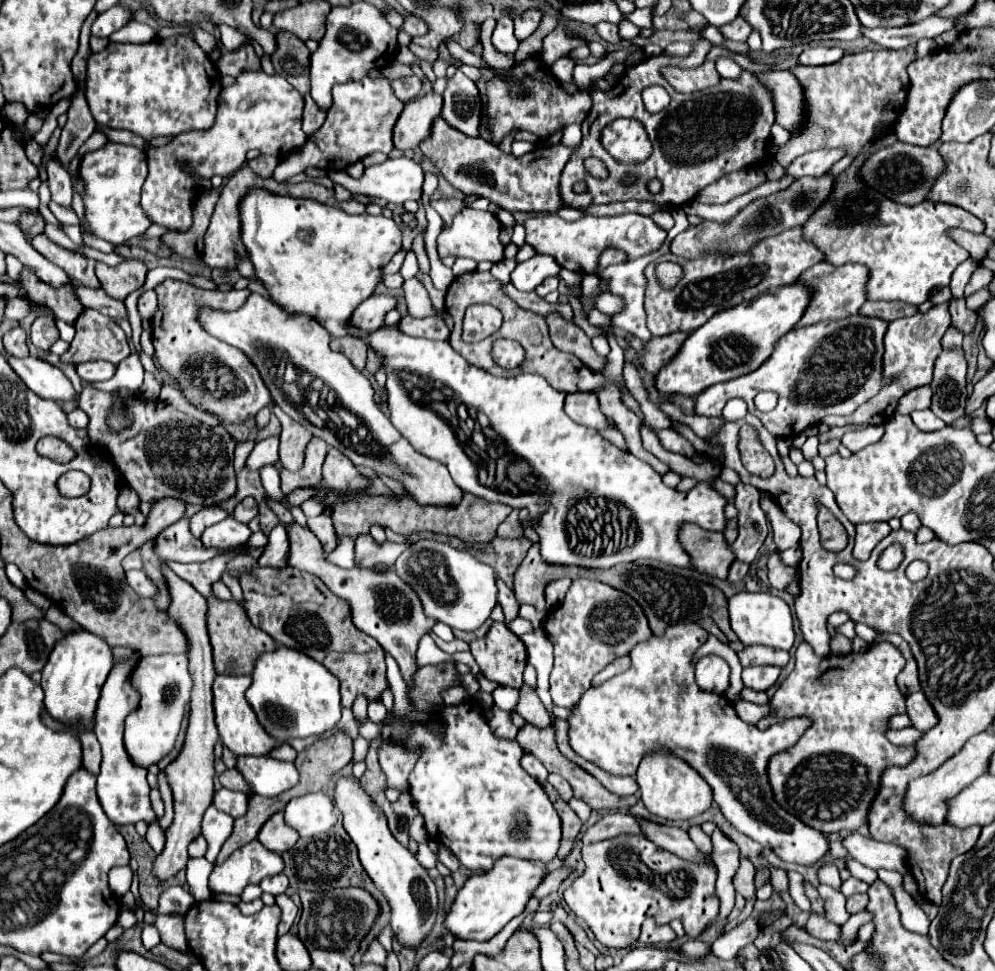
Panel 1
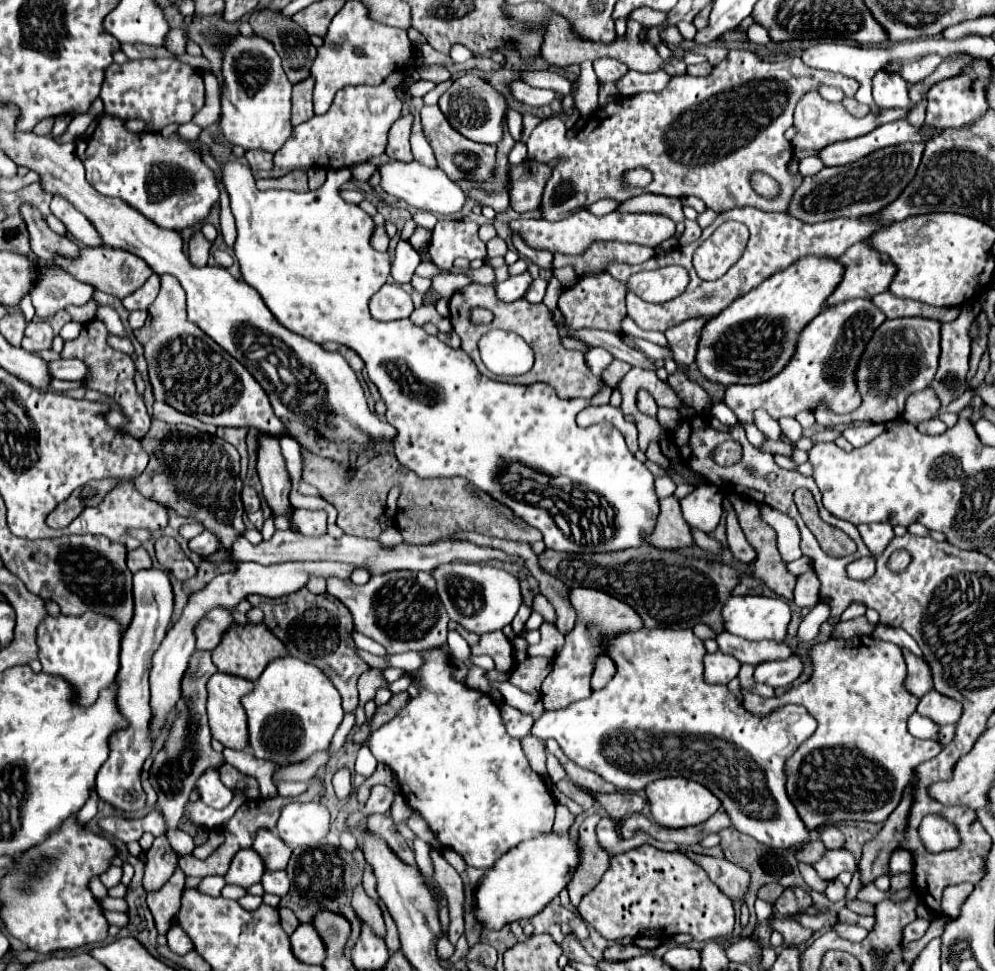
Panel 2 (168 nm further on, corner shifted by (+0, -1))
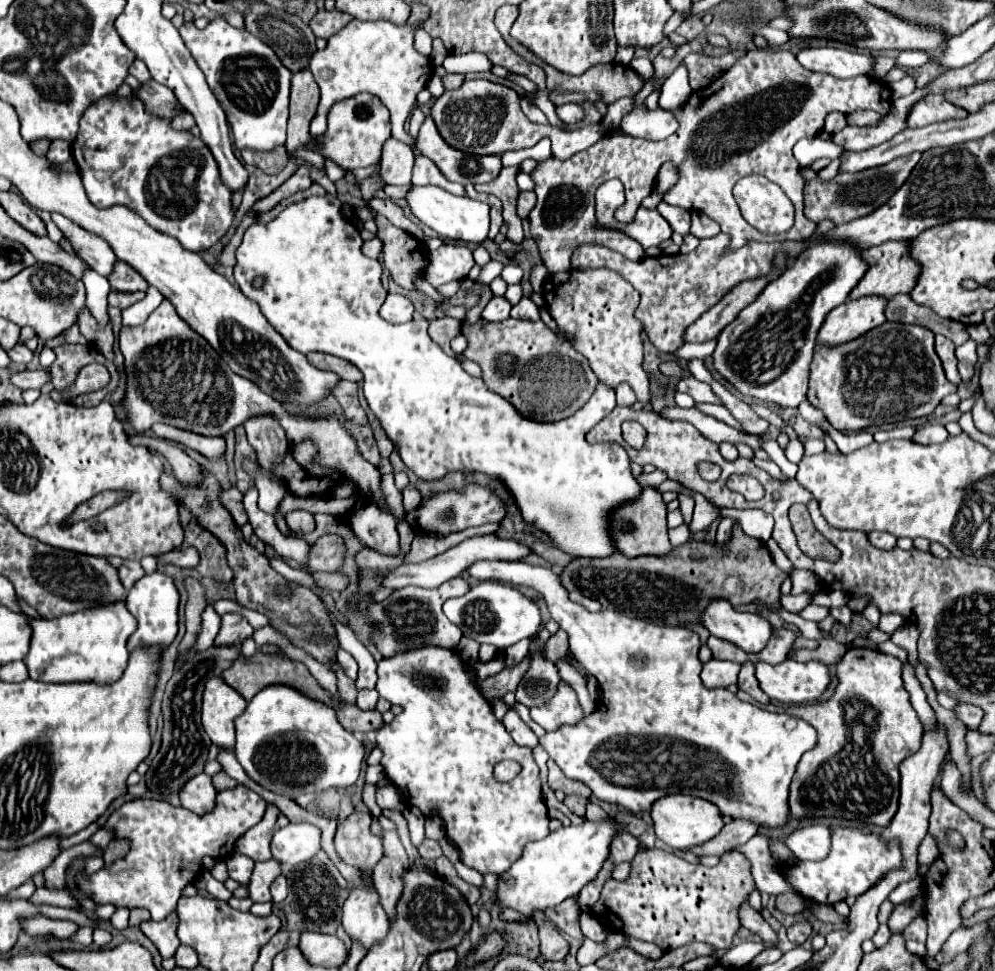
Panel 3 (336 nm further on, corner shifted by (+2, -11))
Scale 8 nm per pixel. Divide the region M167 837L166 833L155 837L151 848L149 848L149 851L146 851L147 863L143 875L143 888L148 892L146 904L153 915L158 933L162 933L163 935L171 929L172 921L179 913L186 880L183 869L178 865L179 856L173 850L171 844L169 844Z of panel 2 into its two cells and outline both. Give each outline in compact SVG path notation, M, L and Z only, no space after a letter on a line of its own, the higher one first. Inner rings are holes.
M166 833L155 837L151 848L146 851L147 863L143 875L143 888L148 893L163 886L178 866L179 856L169 844L167 837Z
M178 865L163 886L147 893L146 904L153 915L158 933L165 935L171 929L174 917L179 913L185 877L183 869Z

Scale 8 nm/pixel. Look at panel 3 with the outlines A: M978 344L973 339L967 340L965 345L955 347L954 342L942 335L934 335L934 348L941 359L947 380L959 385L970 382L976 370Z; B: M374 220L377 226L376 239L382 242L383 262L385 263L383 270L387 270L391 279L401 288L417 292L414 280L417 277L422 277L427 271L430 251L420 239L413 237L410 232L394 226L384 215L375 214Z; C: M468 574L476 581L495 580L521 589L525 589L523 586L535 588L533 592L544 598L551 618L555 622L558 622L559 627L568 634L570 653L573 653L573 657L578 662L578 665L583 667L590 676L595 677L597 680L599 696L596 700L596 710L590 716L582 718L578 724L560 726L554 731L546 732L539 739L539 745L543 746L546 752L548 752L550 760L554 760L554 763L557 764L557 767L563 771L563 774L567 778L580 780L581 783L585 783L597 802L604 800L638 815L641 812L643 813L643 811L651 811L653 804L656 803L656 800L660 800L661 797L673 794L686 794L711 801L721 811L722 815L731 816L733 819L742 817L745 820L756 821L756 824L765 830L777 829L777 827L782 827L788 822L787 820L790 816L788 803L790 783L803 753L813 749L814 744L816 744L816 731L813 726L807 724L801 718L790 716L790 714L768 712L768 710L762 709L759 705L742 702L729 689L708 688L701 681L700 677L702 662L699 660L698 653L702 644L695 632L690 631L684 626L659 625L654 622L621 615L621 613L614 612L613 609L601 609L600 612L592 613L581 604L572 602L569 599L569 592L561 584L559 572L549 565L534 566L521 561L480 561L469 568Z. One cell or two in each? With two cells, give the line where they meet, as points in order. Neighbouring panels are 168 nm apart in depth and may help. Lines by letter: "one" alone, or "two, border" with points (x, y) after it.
A: two, border (956, 347), (956, 368), (962, 381)
B: one
C: one

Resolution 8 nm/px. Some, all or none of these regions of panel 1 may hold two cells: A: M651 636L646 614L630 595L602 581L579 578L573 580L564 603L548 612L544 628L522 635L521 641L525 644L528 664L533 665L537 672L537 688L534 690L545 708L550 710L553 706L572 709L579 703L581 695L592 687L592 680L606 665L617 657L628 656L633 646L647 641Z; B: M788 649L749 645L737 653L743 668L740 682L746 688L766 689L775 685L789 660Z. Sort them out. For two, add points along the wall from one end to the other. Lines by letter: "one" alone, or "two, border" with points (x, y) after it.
A: two, border (544, 628), (543, 630), (553, 647), (553, 664), (548, 678), (549, 696), (553, 705)
B: two, border (744, 667), (766, 664), (782, 667)

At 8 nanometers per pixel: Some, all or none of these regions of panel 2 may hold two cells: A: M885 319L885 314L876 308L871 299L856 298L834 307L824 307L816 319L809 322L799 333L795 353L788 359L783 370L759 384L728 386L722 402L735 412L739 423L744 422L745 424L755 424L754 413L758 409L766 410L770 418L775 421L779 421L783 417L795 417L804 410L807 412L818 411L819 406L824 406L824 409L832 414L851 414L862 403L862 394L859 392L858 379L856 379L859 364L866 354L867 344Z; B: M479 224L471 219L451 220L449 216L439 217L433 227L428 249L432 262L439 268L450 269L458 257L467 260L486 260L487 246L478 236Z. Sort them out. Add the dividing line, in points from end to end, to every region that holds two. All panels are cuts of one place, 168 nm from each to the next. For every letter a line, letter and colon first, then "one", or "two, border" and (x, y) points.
A: one
B: one

